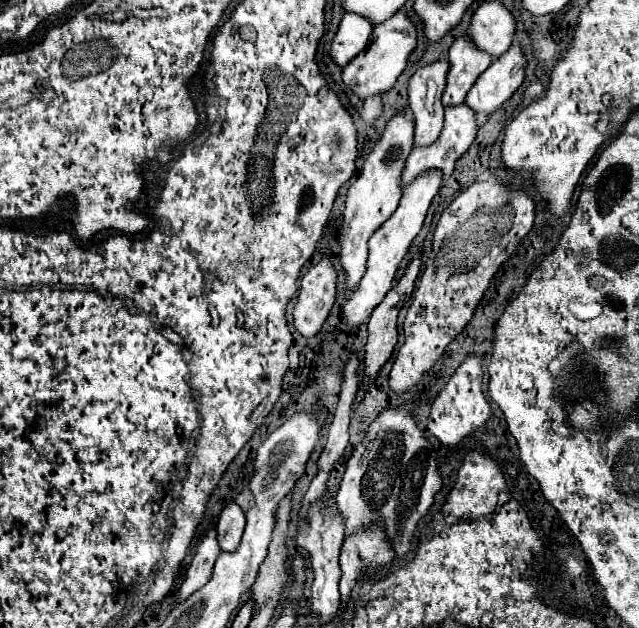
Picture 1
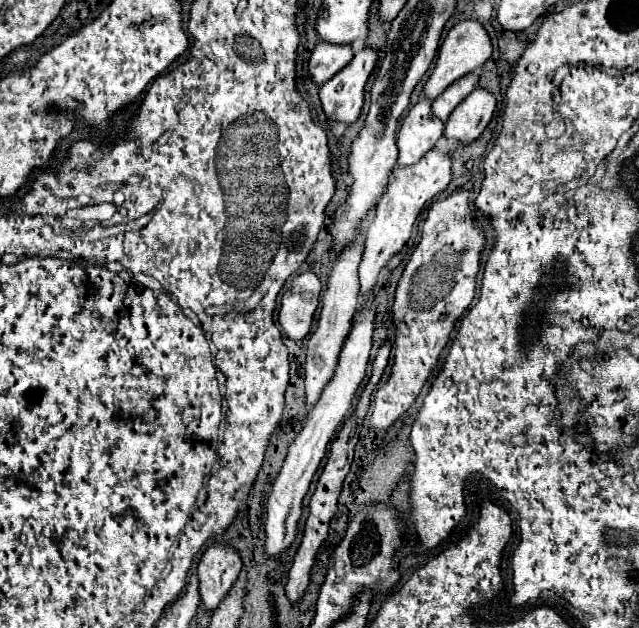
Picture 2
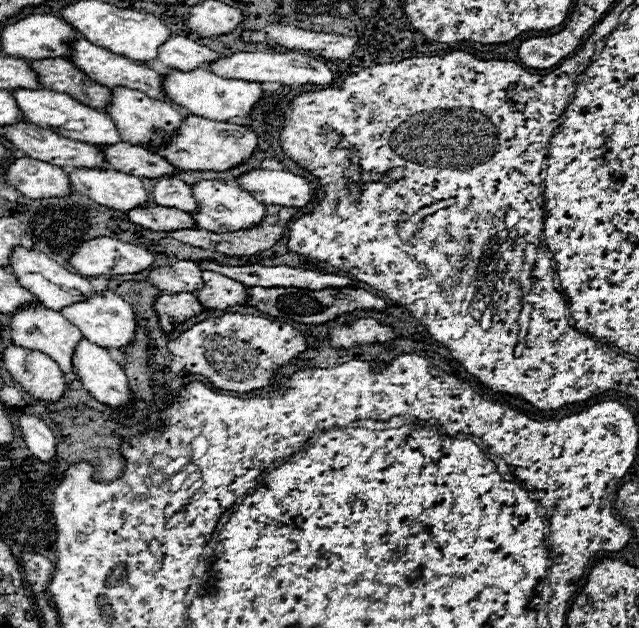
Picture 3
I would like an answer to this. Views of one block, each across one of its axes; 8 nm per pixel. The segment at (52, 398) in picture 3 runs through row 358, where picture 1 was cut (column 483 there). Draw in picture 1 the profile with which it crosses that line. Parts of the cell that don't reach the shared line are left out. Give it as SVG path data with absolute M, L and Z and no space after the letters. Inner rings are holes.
M484 2L476 8L466 36L474 42L474 46L492 58L502 56L514 36L514 18L500 2Z

